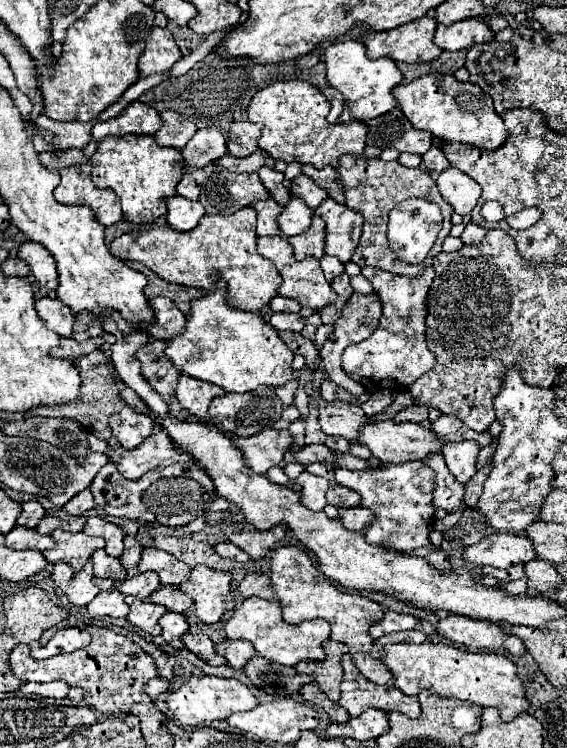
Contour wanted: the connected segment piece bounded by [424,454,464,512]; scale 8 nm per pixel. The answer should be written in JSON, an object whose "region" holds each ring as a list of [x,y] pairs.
{"region":[[[432,454],[424,460],[426,466],[430,466],[436,474],[436,488],[434,488],[434,506],[444,508],[446,512],[452,512],[460,508],[462,496],[464,496],[464,486],[448,472],[448,467],[443,456]]]}

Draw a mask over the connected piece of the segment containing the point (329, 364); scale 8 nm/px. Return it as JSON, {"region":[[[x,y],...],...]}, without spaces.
{"region":[[[354,292],[352,298],[346,302],[340,318],[334,322],[334,330],[332,334],[328,336],[326,344],[320,348],[320,356],[322,356],[322,362],[324,362],[324,368],[326,368],[326,374],[342,388],[346,388],[352,396],[360,396],[364,394],[364,386],[360,382],[354,382],[344,370],[342,370],[342,352],[354,344],[354,342],[362,342],[364,338],[368,338],[376,328],[378,328],[378,320],[380,320],[380,310],[382,310],[382,304],[378,300],[376,294],[358,294]]]}

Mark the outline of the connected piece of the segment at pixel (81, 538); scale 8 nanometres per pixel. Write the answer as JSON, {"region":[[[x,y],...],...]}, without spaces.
{"region":[[[54,530],[52,538],[56,546],[52,550],[42,552],[44,558],[50,564],[56,562],[66,562],[74,572],[82,570],[82,566],[88,562],[94,550],[104,548],[102,536],[86,536],[84,532],[64,532],[64,530]]]}

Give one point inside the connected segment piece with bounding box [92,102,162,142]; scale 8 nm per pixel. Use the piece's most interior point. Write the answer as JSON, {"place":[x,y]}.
{"place":[137,118]}

